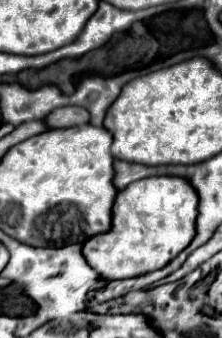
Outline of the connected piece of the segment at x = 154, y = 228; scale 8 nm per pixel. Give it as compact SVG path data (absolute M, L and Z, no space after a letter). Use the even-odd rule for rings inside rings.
M150 176L118 192L112 208L112 228L84 244L84 256L104 280L122 280L166 266L196 234L198 194L186 178Z

